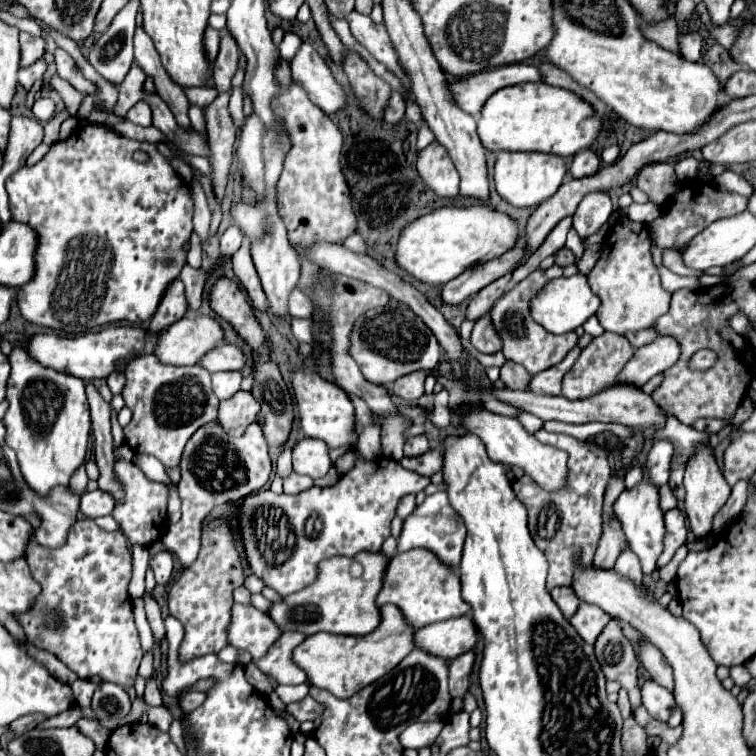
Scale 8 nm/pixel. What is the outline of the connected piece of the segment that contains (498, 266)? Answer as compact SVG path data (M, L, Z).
M515 246L495 260L489 260L489 262L483 262L483 264L477 264L477 266L465 270L459 278L455 278L453 282L447 282L443 286L443 290L441 290L443 302L461 304L463 300L475 296L481 288L485 288L493 280L505 276L521 260L521 254L523 254L523 250L519 246Z

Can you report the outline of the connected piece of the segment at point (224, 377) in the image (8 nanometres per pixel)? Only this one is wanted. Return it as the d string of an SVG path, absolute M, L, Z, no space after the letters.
M217 372L211 374L213 380L213 392L219 400L227 400L233 394L239 392L241 386L241 374L239 372Z

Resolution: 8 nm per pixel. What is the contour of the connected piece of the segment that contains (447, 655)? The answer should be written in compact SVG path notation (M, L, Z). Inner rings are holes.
M469 616L451 618L449 622L437 622L425 626L425 630L417 630L413 642L419 650L425 650L431 656L453 660L475 646L477 628Z

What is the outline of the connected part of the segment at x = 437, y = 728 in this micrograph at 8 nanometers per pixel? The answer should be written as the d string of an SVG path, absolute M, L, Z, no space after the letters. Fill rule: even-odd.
M415 722L399 738L403 748L425 748L437 740L441 730L443 730L443 722L425 722L425 724Z

